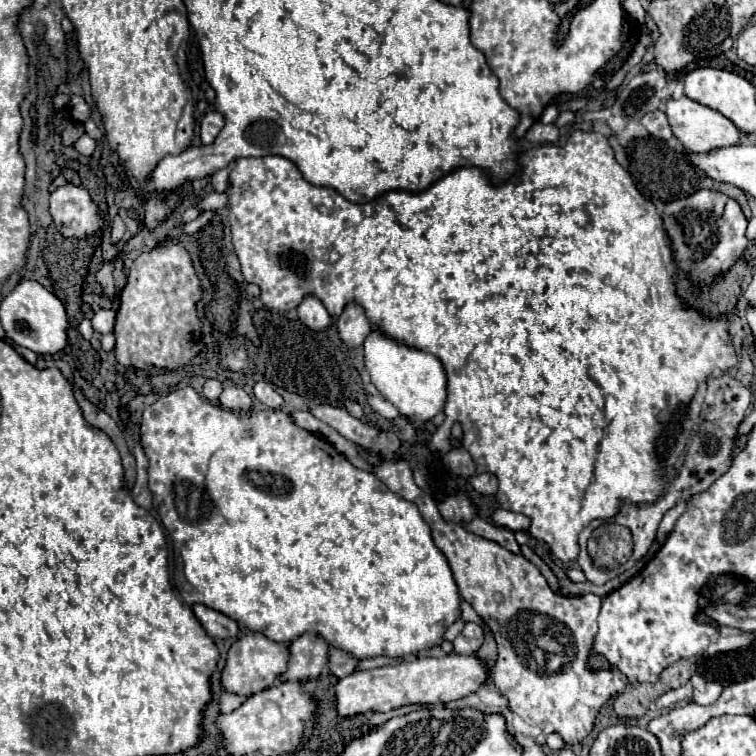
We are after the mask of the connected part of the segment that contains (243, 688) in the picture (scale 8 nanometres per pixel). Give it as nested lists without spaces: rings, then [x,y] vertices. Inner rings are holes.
[[[245,633],[227,651],[227,663],[221,671],[221,685],[225,691],[235,695],[245,695],[245,697],[255,695],[267,689],[285,671],[287,659],[289,659],[289,651],[285,643],[271,641],[265,635]]]

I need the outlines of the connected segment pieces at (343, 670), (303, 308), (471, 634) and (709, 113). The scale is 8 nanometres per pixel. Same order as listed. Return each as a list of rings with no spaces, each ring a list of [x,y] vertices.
[[[329,649],[329,673],[331,675],[335,675],[335,677],[345,677],[345,675],[351,675],[353,673],[353,669],[355,669],[355,665],[357,665],[359,661],[357,659],[353,659],[349,653],[345,653],[345,651],[341,651],[341,649]]]
[[[305,295],[297,307],[299,319],[311,329],[325,329],[331,325],[331,317],[323,303],[315,295]]]
[[[467,623],[461,635],[453,641],[453,645],[455,645],[455,653],[473,655],[483,645],[483,629],[475,623]]]
[[[689,97],[681,99],[667,99],[665,101],[665,115],[669,119],[669,125],[673,129],[673,135],[683,143],[687,151],[709,151],[713,147],[729,147],[739,143],[739,129],[719,111],[709,109]]]

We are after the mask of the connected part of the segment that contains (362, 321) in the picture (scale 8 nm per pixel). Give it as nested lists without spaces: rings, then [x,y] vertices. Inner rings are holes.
[[[351,301],[345,305],[343,313],[337,317],[337,329],[339,329],[341,339],[349,347],[359,347],[365,341],[365,335],[371,331],[371,323],[363,307]]]

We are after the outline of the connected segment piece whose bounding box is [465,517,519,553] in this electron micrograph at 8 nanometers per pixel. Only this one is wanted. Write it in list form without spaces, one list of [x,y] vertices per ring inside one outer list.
[[[475,517],[471,523],[465,525],[467,531],[473,531],[485,539],[491,539],[495,543],[499,543],[501,547],[509,549],[511,553],[519,553],[519,545],[515,541],[515,535],[511,529],[505,529],[505,527],[497,527],[497,525],[491,525],[487,521],[483,521],[481,517]]]

